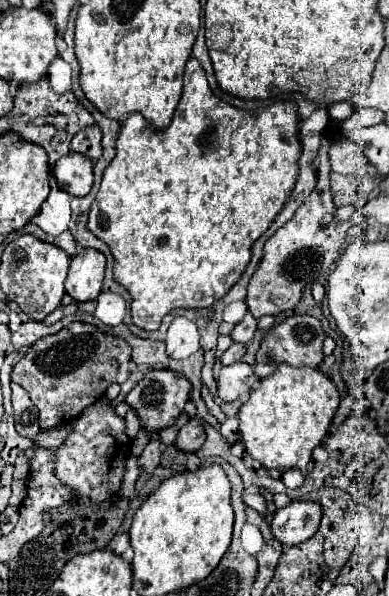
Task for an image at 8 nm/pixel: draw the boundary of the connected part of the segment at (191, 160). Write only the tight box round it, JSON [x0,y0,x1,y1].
[89,58,301,330]

